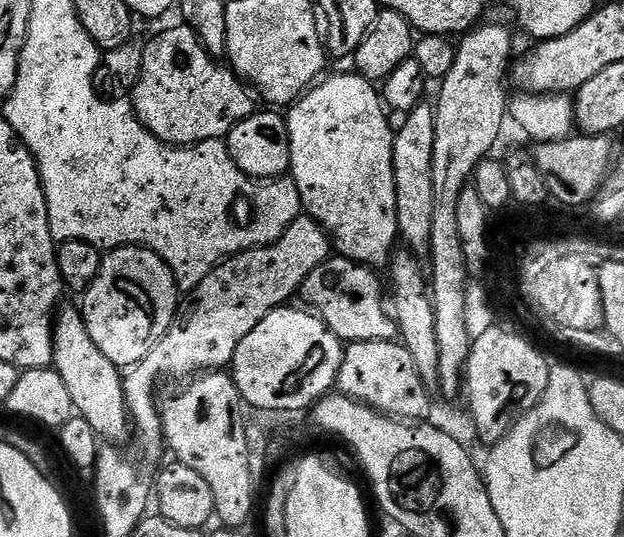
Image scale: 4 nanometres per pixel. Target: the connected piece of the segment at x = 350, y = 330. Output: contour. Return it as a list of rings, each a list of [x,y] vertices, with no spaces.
[[[340,254],[330,255],[328,260],[323,261],[319,266],[315,266],[315,270],[311,270],[311,274],[307,274],[307,278],[301,283],[301,291],[299,293],[300,299],[305,299],[304,303],[319,317],[319,319],[326,324],[331,331],[336,334],[343,342],[375,342],[376,340],[397,340],[399,333],[397,331],[397,321],[387,311],[387,300],[381,297],[381,284],[377,281],[378,273],[374,269],[364,265],[357,264],[354,260],[349,260]]]

